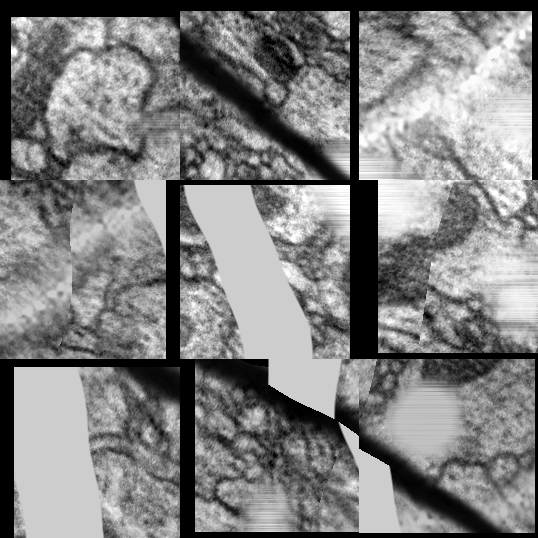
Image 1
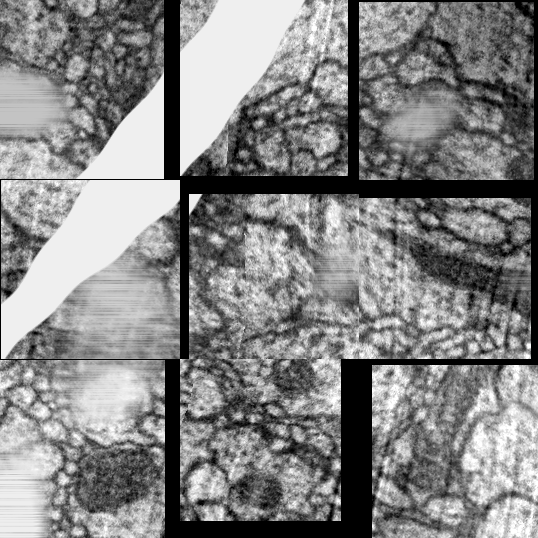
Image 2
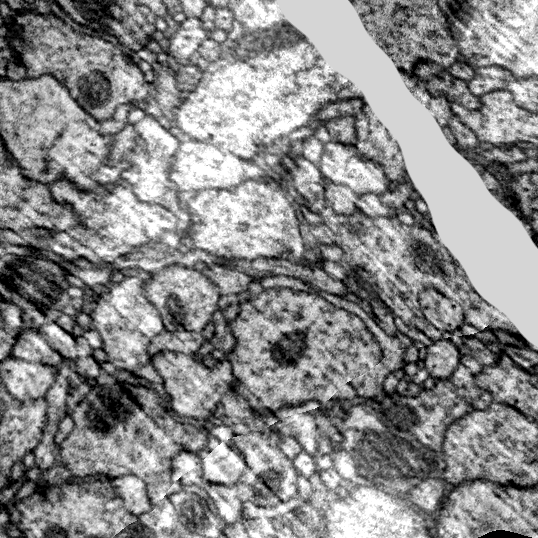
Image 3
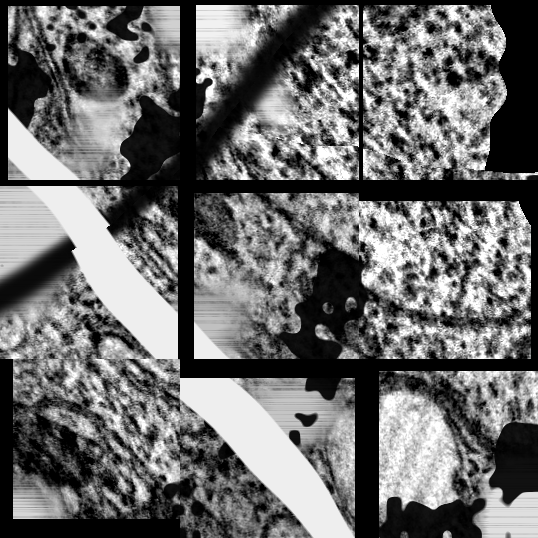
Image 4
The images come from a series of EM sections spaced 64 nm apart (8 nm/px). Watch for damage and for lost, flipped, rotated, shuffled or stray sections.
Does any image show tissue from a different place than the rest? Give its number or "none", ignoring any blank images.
4

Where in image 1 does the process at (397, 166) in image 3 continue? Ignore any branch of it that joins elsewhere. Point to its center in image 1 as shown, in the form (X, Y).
(470, 484)

